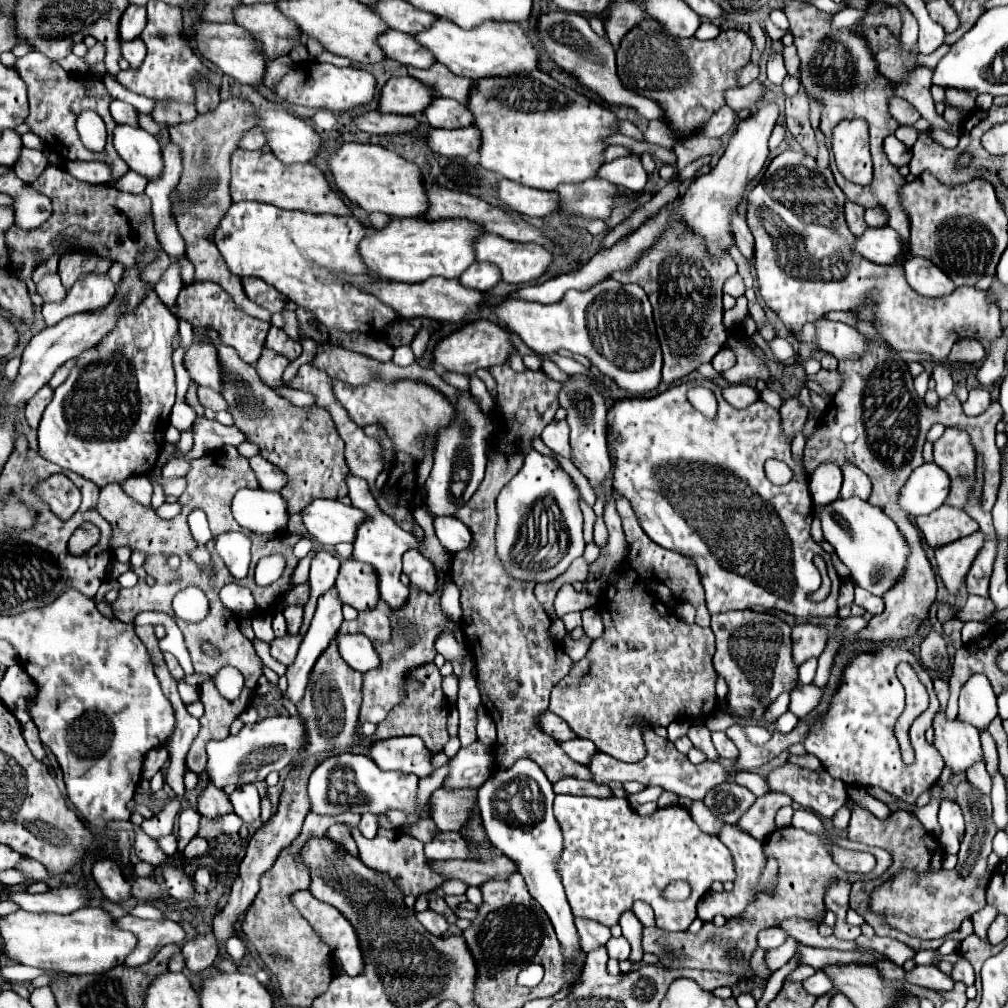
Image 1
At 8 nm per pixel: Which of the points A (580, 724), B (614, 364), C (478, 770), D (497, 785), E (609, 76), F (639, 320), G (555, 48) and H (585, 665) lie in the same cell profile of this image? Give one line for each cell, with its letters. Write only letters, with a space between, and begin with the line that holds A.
A H
B F
C
D
E G

